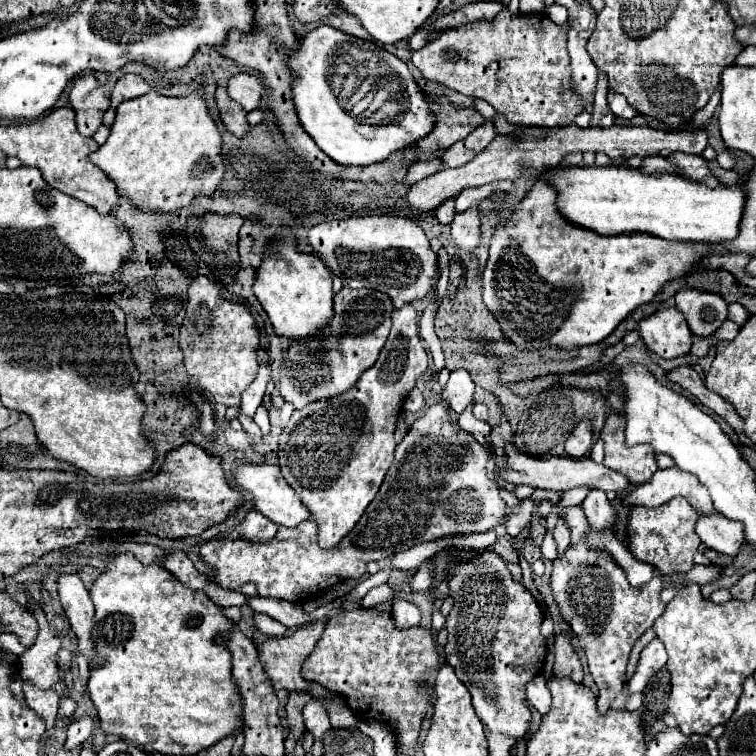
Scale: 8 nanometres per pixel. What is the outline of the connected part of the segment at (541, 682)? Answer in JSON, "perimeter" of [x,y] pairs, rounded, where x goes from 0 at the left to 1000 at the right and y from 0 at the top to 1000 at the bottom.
{"perimeter":[[[717,893],[706,896],[698,906],[696,906],[696,919],[698,919],[698,927],[701,933],[706,933],[714,946],[722,946],[728,940],[728,933],[730,933],[730,922],[728,922],[728,914],[722,909],[722,898]]]}

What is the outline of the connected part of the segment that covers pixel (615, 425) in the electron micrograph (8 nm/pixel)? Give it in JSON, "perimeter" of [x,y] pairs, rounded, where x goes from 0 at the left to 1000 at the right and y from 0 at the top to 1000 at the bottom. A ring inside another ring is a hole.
{"perimeter":[[[815,546],[802,549],[802,562],[794,573],[802,597],[799,615],[825,626],[836,642],[849,642],[870,623],[868,597],[860,589],[831,591],[825,583],[825,562],[825,552]]]}

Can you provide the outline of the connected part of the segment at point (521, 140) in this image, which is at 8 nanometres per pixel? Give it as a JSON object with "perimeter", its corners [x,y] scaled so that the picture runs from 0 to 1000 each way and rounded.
{"perimeter":[[[759,165],[749,168],[698,168],[693,173],[683,173],[675,179],[656,179],[656,184],[622,216],[606,224],[582,224],[579,229],[553,239],[537,258],[537,266],[550,274],[553,279],[571,279],[585,266],[601,263],[608,258],[611,250],[619,247],[638,247],[643,242],[653,242],[661,237],[683,237],[690,224],[717,226],[720,221],[735,221],[741,213],[759,200],[799,200],[807,210],[817,210],[823,205],[876,205],[884,208],[886,202],[929,204],[937,192],[937,173],[931,168],[913,171],[913,173],[882,173],[849,168],[849,165],[810,165],[804,171],[780,168],[780,171],[762,171]]]}

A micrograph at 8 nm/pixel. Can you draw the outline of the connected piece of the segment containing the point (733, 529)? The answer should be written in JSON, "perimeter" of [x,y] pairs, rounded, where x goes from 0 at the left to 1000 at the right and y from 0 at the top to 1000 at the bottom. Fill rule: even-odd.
{"perimeter":[[[926,681],[921,705],[937,726],[974,737],[984,721],[984,694],[979,689],[960,687],[955,681]]]}

